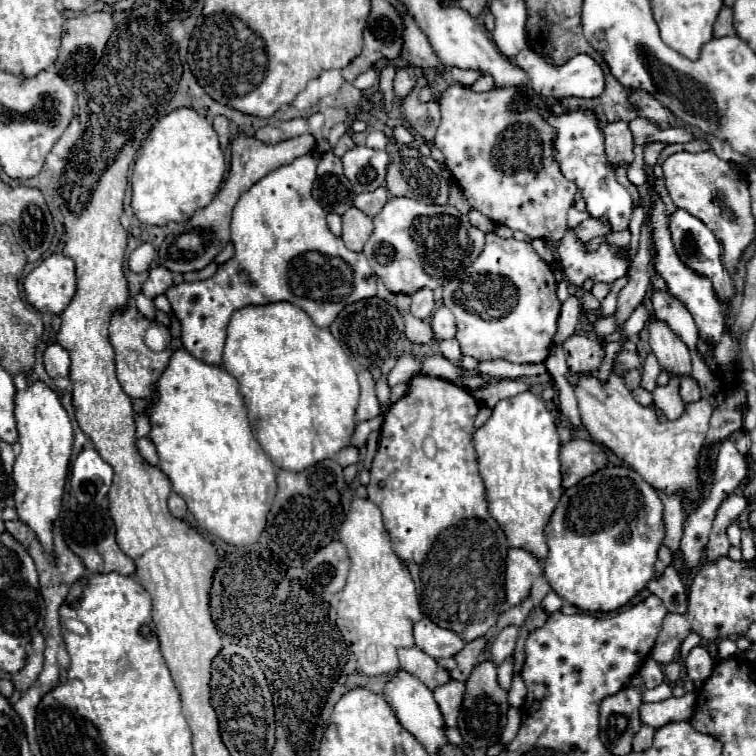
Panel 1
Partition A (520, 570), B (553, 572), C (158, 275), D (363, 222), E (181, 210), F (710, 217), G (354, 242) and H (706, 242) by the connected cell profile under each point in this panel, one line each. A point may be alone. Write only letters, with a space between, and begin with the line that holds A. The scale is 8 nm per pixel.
A
B
C
D G
E
F
H

